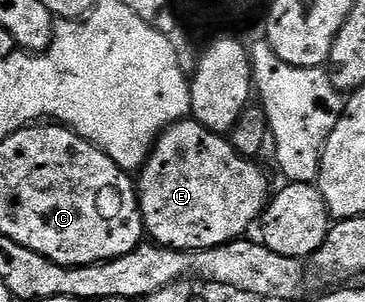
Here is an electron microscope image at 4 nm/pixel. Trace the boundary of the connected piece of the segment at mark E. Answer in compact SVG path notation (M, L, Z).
M183 120L168 127L154 143L146 165L136 178L138 207L142 209L142 224L160 246L170 246L174 250L207 250L213 246L224 246L243 237L250 225L257 223L272 197L270 182L257 161L245 158L236 152L229 137L213 134L199 122Z

